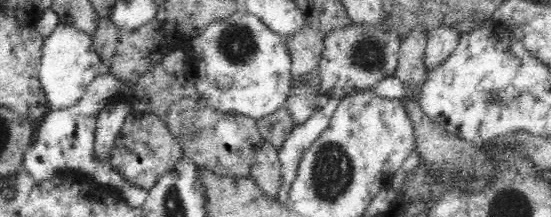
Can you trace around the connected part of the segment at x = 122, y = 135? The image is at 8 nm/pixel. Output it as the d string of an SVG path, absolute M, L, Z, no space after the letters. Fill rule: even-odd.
M133 111L126 117L124 126L117 133L109 164L130 184L150 190L160 177L170 171L182 158L180 142L172 135L162 119L147 112Z

